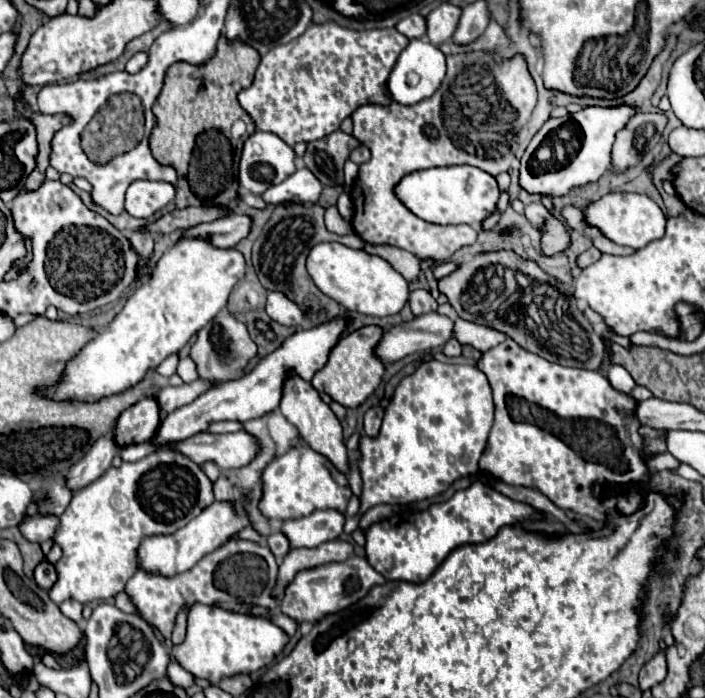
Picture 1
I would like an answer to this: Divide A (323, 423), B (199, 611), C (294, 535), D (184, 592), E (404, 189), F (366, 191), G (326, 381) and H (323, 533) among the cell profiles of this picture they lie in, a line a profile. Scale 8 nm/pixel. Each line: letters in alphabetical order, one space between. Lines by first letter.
A
B
C H
D
E
F
G

